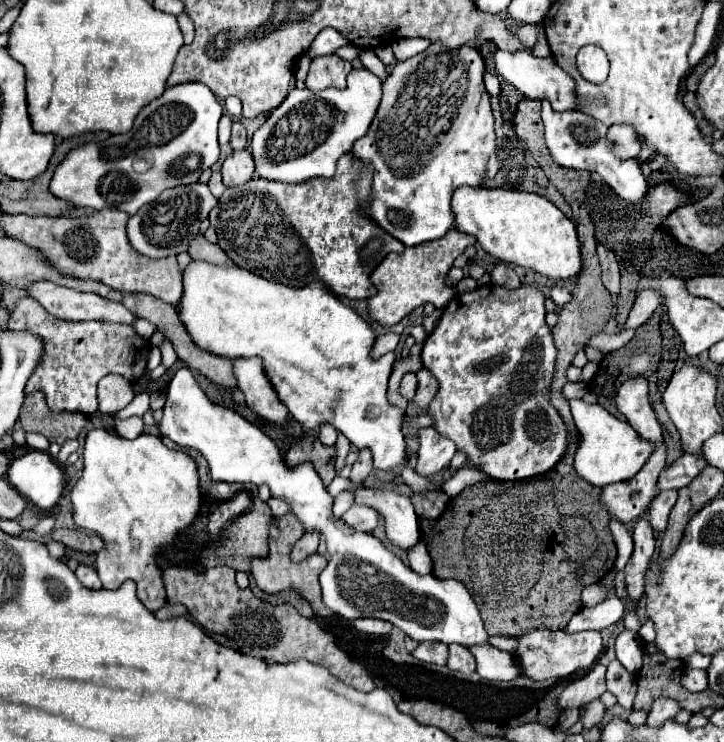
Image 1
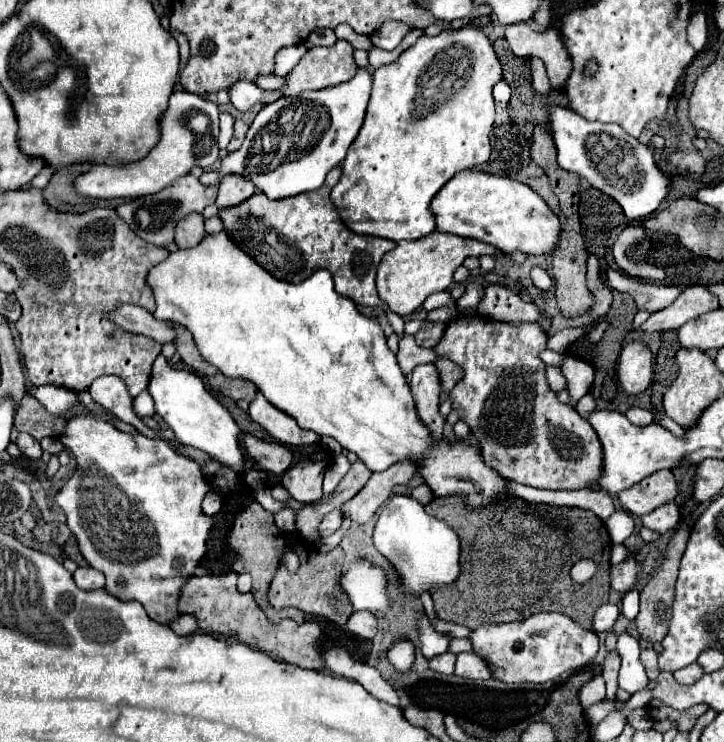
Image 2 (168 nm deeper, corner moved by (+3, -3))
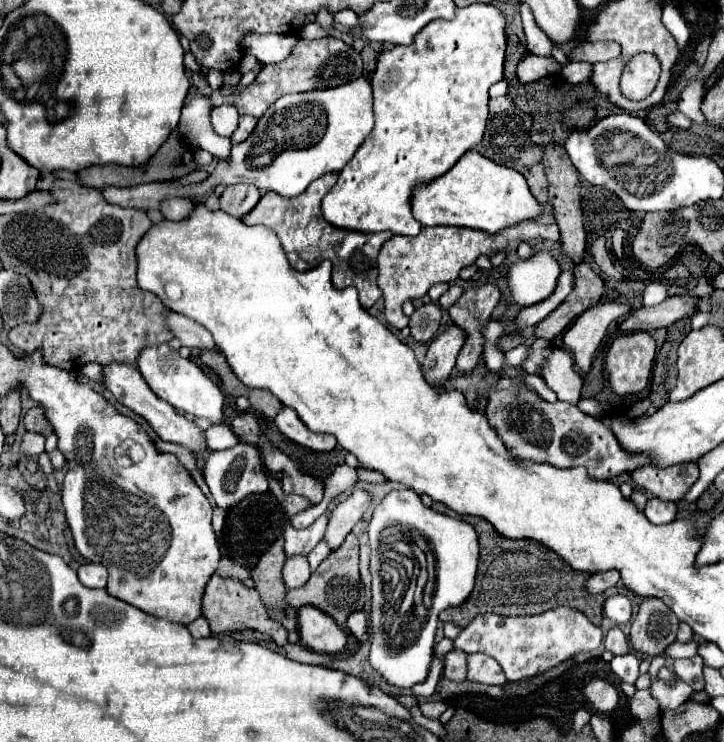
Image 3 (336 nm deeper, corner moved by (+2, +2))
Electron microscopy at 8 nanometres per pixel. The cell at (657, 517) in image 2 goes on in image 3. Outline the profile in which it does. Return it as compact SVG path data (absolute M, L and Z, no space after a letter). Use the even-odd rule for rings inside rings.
M650 497L646 507L644 507L644 515L652 521L652 523L670 523L676 519L676 505L670 501L660 501L656 497Z

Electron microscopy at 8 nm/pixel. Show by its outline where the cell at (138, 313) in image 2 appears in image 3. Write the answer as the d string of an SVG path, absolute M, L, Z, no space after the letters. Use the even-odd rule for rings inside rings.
M170 313L168 317L168 327L176 333L176 337L182 341L184 347L190 347L190 349L212 349L212 351L220 351L216 349L216 343L212 339L212 335L208 333L208 329L200 327L200 323L180 315L180 313Z

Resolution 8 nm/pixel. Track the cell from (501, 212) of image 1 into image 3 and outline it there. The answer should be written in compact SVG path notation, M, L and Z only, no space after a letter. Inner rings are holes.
M470 149L452 169L448 169L448 173L444 173L444 177L436 177L436 181L430 181L428 185L416 185L412 191L412 213L424 227L456 225L496 233L520 221L532 221L532 217L542 213L542 207L520 173Z

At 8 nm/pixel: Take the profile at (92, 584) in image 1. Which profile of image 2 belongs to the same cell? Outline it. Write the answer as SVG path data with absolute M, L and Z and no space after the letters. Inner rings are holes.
M91 566L77 568L73 572L73 580L81 590L95 590L95 588L103 588L105 586L105 576L99 570L91 568Z

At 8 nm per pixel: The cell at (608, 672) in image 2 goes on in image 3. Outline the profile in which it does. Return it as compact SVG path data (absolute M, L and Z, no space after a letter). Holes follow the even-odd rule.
M614 625L606 637L604 637L604 645L608 651L612 651L614 655L623 655L628 653L628 639L626 635L622 633L622 629L618 625Z

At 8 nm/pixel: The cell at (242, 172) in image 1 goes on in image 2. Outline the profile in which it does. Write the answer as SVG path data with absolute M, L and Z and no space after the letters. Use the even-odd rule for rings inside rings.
M227 174L219 182L219 194L217 194L217 208L235 206L243 200L247 200L251 194L255 194L255 186L247 182L247 178L237 174Z

